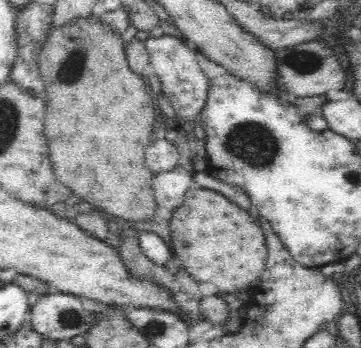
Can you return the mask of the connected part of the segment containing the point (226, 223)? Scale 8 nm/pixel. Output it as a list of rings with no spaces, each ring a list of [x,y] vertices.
[[[201,186],[189,188],[184,206],[174,212],[169,222],[174,240],[172,250],[180,256],[196,282],[212,282],[222,292],[239,293],[251,289],[250,282],[263,273],[268,248],[262,228],[246,210],[226,196]]]

